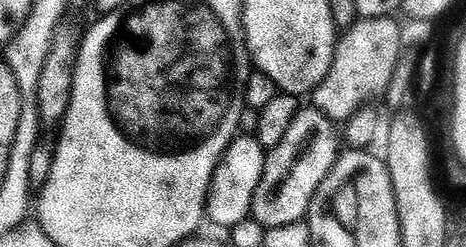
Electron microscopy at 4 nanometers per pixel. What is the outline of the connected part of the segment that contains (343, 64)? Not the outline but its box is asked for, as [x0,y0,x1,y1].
[311,16,403,121]

